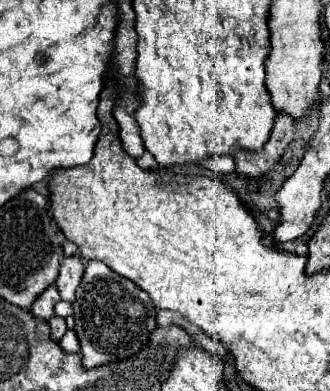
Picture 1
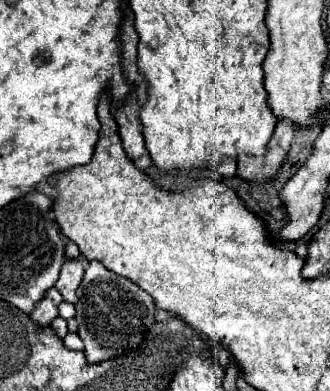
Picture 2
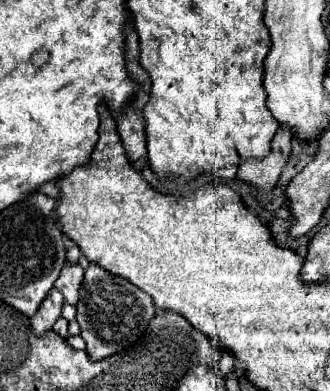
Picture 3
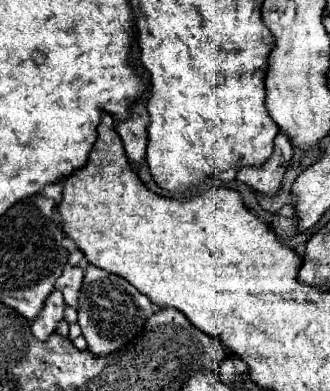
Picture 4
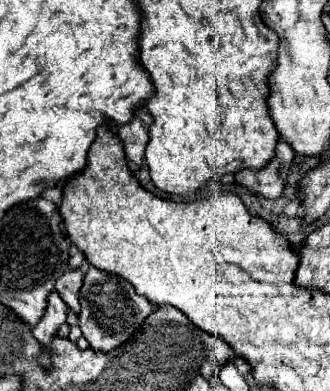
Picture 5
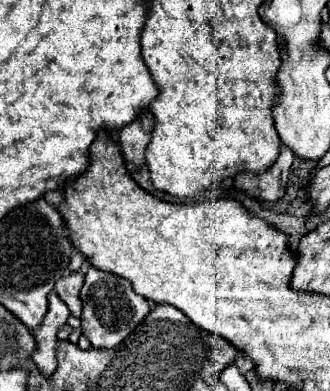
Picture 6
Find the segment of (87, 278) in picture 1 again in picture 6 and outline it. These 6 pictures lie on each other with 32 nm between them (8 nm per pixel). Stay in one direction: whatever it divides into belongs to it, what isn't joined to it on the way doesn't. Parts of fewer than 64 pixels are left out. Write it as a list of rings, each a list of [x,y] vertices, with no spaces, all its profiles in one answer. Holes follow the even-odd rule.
[[[90,266],[84,276],[80,300],[84,304],[84,312],[80,318],[84,336],[92,342],[94,348],[118,346],[140,324],[140,320],[150,312],[148,302],[132,290],[132,286],[126,278],[120,278],[110,272],[102,272],[94,266]]]

